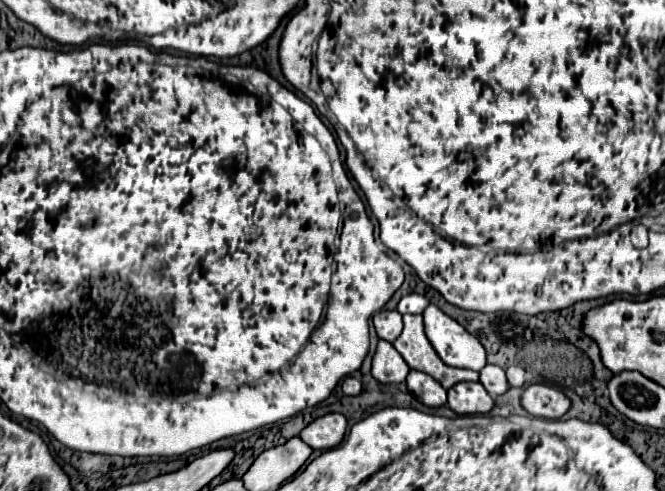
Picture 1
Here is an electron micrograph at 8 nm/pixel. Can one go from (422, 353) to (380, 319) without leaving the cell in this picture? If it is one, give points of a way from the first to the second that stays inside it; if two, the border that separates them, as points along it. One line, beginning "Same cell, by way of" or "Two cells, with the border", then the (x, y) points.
Two cells, with the border (393, 343), (401, 335), (404, 326), (402, 321), (402, 315)

